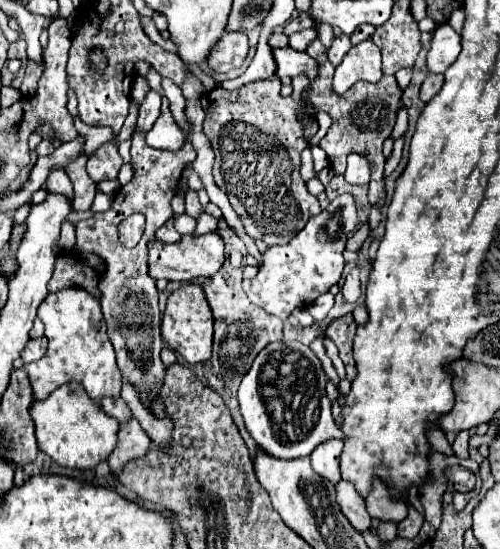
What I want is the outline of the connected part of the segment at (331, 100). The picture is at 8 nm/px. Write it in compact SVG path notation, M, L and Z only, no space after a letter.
M323 61L317 65L317 79L311 81L309 89L301 95L303 101L309 101L317 111L327 111L333 119L333 125L329 133L321 139L319 147L327 153L331 161L331 169L335 175L345 173L345 159L351 151L357 151L365 155L371 163L371 201L373 205L379 199L379 209L383 207L383 167L385 167L385 157L383 157L383 141L391 135L397 111L399 111L399 99L403 89L397 85L395 77L383 75L377 83L367 83L367 81L357 81L345 95L337 95L333 91L333 65L331 61Z

